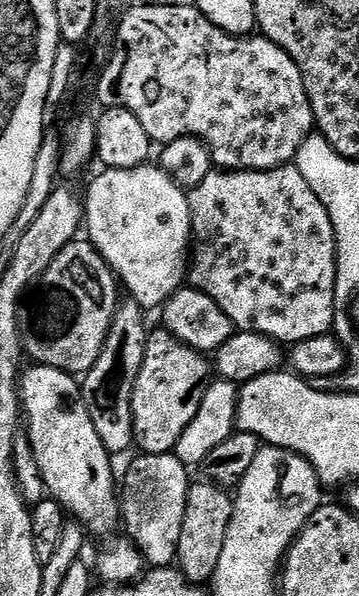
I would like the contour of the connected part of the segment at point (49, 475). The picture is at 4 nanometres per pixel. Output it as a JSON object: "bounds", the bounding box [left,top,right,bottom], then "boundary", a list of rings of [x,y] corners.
{"bounds":[19,363,123,539],"boundary":[[[33,363],[30,364],[30,366],[30,369],[27,370],[28,368],[26,368],[19,377],[19,401],[23,406],[24,424],[25,421],[29,424],[29,426],[27,426],[27,432],[29,434],[29,438],[31,439],[31,448],[35,451],[35,460],[39,463],[39,471],[43,471],[43,483],[45,484],[46,494],[48,494],[52,500],[55,500],[61,504],[62,507],[65,508],[66,514],[68,514],[72,520],[80,521],[81,524],[85,526],[86,530],[92,534],[92,536],[94,533],[95,536],[101,537],[100,539],[112,538],[114,534],[118,532],[117,524],[119,527],[123,521],[122,511],[119,504],[119,489],[116,484],[113,486],[113,465],[109,462],[112,461],[111,455],[103,447],[103,439],[99,439],[98,433],[95,432],[95,423],[91,423],[91,415],[87,411],[87,403],[81,394],[81,386],[78,378],[72,373],[64,373],[63,371],[59,371],[50,365],[38,365]]]}

